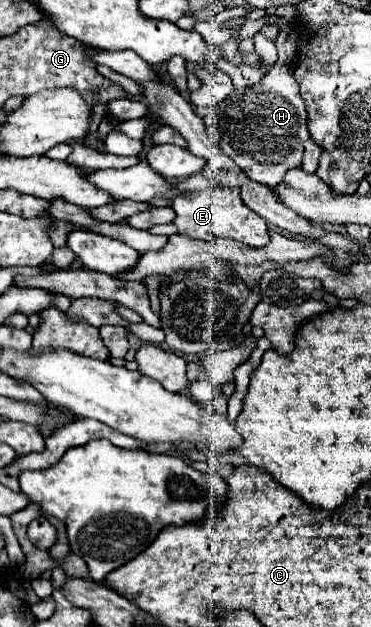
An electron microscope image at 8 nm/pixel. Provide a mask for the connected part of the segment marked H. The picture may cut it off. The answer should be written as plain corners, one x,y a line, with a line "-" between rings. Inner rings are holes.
295,25
281,29
275,39
279,59
271,71
255,85
233,89
217,107
221,149
233,161
249,161
249,177
271,189
281,185
285,173
299,167
303,161
303,143
309,139
307,109
299,95
299,85
293,79
293,59
297,51

